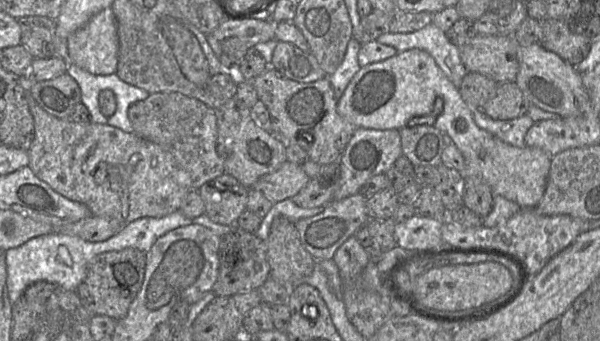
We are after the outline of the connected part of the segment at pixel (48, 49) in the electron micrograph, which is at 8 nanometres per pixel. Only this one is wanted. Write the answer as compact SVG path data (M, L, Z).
M27 16L17 20L21 29L21 44L34 58L57 56L54 46L55 20L45 16Z

